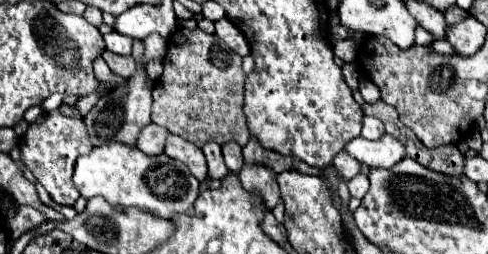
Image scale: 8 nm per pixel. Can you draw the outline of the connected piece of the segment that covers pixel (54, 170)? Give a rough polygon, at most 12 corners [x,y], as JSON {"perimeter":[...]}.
{"perimeter":[[79,117],[31,125],[23,163],[59,205],[73,205],[73,165],[93,145]]}

